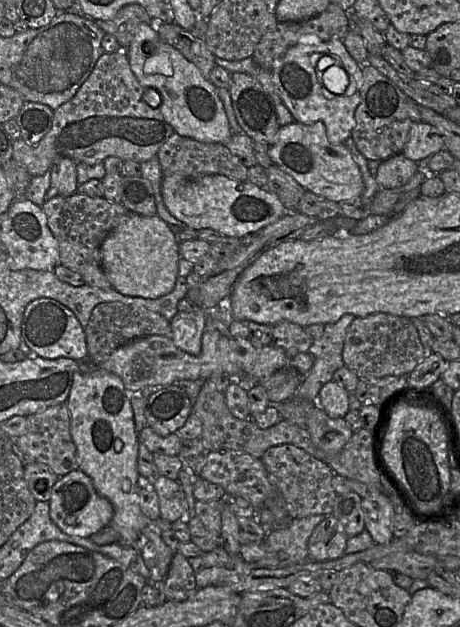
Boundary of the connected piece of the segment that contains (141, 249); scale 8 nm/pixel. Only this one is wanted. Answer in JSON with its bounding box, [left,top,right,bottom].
[101,213,179,298]

